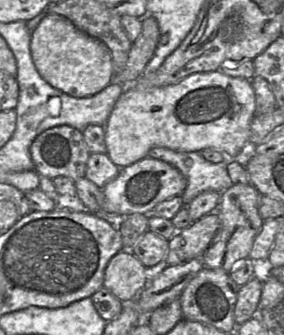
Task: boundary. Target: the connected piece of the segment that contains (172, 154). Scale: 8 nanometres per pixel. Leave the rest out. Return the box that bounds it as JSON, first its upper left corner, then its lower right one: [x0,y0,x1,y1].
[148,147,233,206]

